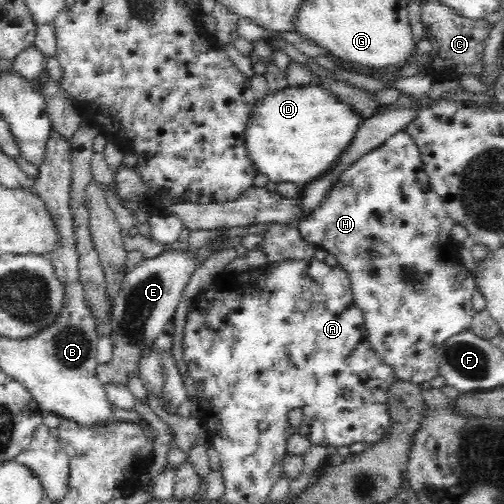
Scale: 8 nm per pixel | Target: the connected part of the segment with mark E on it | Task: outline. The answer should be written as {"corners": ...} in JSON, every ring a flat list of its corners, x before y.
{"corners":[[183,247,162,252,153,258,144,258,126,274,119,295,113,300,110,342,112,354,106,364,99,364,96,374,103,384,126,385,130,377,140,378,140,364,149,357,158,335,165,332,165,324,176,312,182,290,195,273,196,250]]}

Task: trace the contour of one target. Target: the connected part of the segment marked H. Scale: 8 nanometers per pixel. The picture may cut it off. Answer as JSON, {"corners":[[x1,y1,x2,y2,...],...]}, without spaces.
{"corners":[[405,131,360,155,342,170,318,206,297,224,306,242,334,254,337,264,348,274,354,303,362,309,370,349,400,380,428,386,438,375,437,350,450,336,469,330,473,321,475,278,457,260,456,244,450,240,453,225,445,203,431,189,418,145]]}

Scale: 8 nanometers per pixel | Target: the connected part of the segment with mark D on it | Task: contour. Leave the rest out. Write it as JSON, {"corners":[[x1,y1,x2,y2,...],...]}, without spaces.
{"corners":[[310,82,300,87,287,86,270,92,260,104,255,105,250,113,245,145,258,173,264,174,272,182,289,182,299,188,305,188,306,185,313,184,320,177,333,172,333,168,341,160,341,154,348,150,356,137,362,120,364,118,361,114,356,114,350,105,338,100,321,82]]}

